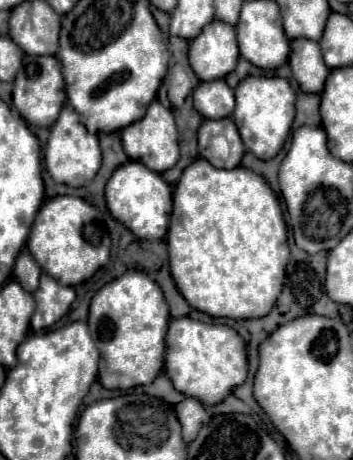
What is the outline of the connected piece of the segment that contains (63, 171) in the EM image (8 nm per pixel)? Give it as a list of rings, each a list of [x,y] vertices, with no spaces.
[[[65,105],[55,127],[51,127],[51,135],[47,141],[47,151],[45,151],[45,167],[49,171],[49,175],[63,185],[69,187],[83,187],[85,183],[89,183],[101,165],[101,149],[99,149],[99,141],[95,135],[91,135],[83,123],[79,113]]]

